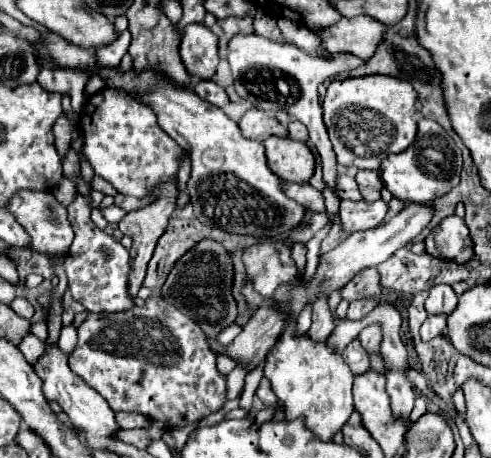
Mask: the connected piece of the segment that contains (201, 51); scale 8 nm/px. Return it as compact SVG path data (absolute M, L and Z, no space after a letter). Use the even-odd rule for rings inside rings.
M203 24L185 26L179 56L193 78L211 80L219 64L217 36Z

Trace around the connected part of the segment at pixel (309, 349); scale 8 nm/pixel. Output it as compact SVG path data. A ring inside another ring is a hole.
M287 322L277 344L267 352L265 378L271 382L273 392L281 400L287 418L305 416L307 426L325 442L333 440L335 432L343 428L343 422L353 410L353 372L327 342L313 342L307 334L297 334L297 322Z

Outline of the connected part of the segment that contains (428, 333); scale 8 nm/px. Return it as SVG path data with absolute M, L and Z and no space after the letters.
M429 316L421 326L421 340L427 342L427 340L431 340L435 336L441 336L445 326L447 326L447 318L445 316Z

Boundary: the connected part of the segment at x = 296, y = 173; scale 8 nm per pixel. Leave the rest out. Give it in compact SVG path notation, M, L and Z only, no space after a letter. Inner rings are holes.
M271 136L263 144L267 150L267 166L273 174L283 182L309 182L315 170L315 156L307 144L279 136Z

